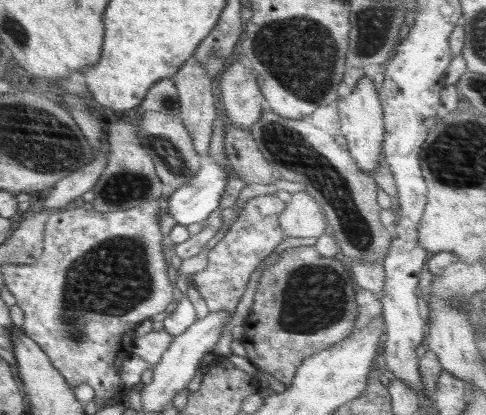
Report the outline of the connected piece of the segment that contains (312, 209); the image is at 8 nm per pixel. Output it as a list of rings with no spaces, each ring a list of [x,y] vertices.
[[[307,191],[293,194],[290,203],[279,214],[280,227],[291,237],[320,237],[329,232],[326,215]]]

